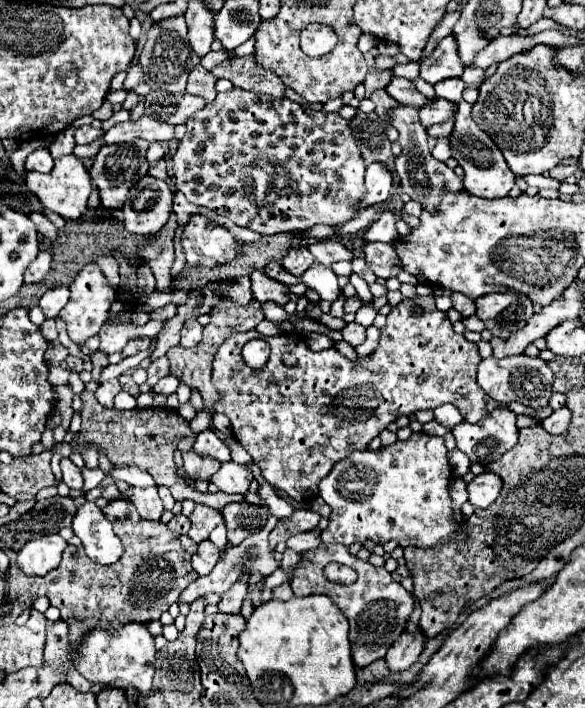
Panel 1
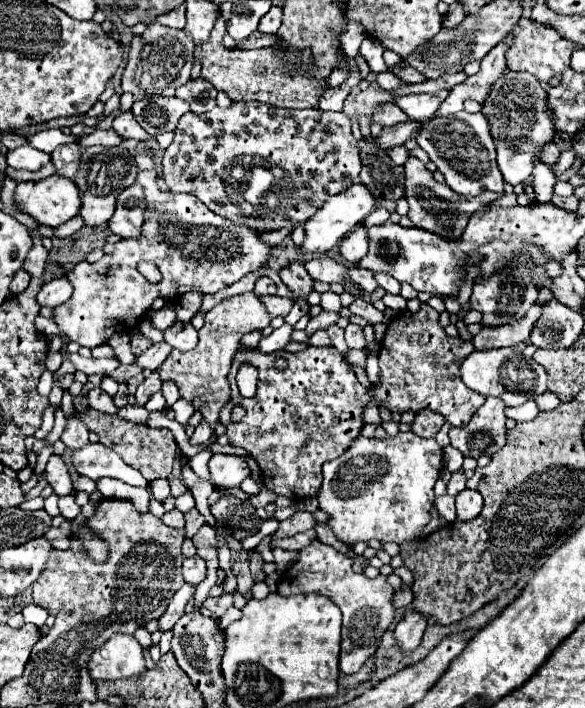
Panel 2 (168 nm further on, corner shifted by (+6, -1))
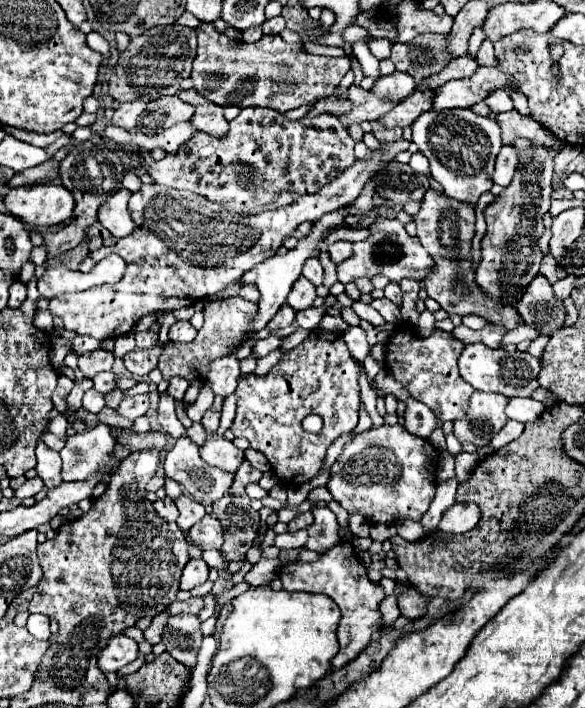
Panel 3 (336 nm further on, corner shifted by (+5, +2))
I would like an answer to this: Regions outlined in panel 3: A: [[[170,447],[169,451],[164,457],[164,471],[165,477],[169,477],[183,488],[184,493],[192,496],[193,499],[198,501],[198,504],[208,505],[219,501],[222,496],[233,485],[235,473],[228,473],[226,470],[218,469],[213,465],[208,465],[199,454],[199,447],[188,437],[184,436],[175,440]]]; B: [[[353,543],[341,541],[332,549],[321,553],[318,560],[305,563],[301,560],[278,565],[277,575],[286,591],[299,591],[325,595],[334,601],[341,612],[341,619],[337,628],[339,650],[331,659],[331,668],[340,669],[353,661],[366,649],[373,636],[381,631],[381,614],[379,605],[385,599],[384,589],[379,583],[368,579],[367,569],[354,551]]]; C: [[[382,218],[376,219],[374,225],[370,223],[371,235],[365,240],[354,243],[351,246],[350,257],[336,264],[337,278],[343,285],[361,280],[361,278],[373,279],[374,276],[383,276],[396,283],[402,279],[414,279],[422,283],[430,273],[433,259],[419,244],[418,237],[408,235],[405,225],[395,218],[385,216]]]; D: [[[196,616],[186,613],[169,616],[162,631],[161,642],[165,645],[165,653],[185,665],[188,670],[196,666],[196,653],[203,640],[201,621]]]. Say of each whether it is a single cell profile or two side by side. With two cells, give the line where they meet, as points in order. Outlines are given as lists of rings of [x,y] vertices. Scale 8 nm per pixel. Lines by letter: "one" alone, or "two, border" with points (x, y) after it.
A: one
B: one
C: one
D: one

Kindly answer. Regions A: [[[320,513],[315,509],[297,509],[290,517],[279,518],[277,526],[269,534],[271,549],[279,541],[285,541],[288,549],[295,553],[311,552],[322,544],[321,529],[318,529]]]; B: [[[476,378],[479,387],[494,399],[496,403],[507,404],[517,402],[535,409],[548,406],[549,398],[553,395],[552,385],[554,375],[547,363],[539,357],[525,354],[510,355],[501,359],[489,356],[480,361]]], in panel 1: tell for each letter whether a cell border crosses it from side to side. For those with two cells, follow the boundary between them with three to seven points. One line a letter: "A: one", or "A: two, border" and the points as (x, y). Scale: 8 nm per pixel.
A: two, border (316, 528), (293, 533), (288, 535), (285, 540)
B: one

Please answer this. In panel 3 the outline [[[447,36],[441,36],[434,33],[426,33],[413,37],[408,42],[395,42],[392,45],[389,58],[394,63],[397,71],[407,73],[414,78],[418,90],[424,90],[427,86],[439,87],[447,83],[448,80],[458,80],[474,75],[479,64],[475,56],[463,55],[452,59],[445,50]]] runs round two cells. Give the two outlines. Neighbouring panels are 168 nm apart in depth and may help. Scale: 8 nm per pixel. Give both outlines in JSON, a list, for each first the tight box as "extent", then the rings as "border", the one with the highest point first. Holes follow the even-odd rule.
[{"extent":[389,33,452,86],"border":[[[426,33],[413,37],[408,42],[395,42],[389,58],[397,71],[414,78],[416,86],[435,75],[452,59],[445,50],[447,36]]]},{"extent":[417,55,479,90],"border":[[[463,55],[456,59],[451,59],[447,66],[443,67],[441,71],[435,75],[431,75],[429,78],[417,86],[418,90],[424,90],[427,86],[439,87],[447,83],[448,80],[458,80],[465,77],[474,75],[479,64],[476,61],[475,56]]]}]

